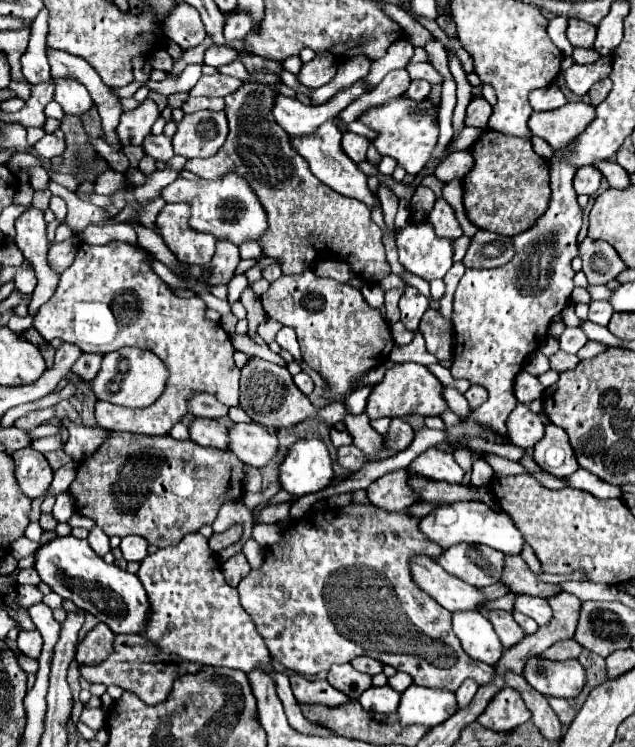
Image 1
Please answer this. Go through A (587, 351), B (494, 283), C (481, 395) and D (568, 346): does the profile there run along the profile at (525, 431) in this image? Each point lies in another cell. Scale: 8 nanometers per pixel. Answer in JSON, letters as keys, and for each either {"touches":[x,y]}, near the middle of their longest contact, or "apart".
{"A":"apart","B":{"touches":[507,417]},"C":"apart","D":"apart"}

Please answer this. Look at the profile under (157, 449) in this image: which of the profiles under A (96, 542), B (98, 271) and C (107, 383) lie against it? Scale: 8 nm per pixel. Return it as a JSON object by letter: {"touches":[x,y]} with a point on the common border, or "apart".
{"A":{"touches":[103,530]},"B":{"touches":[137,432]},"C":"apart"}

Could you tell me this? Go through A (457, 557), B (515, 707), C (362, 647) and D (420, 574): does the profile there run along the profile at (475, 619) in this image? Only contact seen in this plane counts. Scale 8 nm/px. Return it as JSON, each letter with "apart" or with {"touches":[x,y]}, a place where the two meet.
{"A":"apart","B":"apart","C":{"touches":[463,648]},"D":{"touches":[464,609]}}

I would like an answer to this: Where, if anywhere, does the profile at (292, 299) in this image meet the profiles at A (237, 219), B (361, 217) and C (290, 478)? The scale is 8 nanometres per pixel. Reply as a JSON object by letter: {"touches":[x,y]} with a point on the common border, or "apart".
{"A":"apart","B":{"touches":[296,275]},"C":"apart"}

